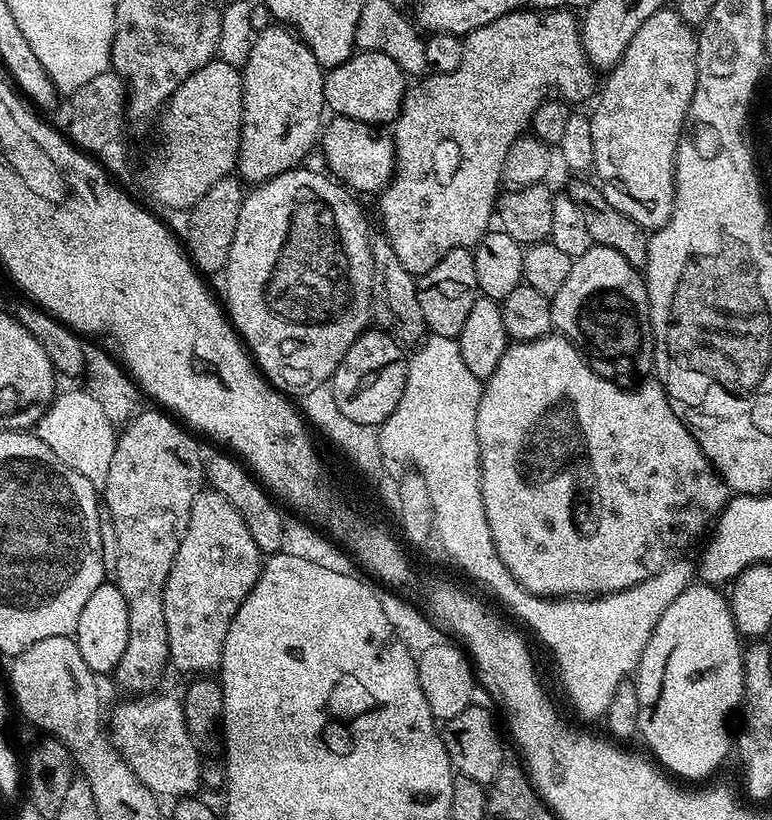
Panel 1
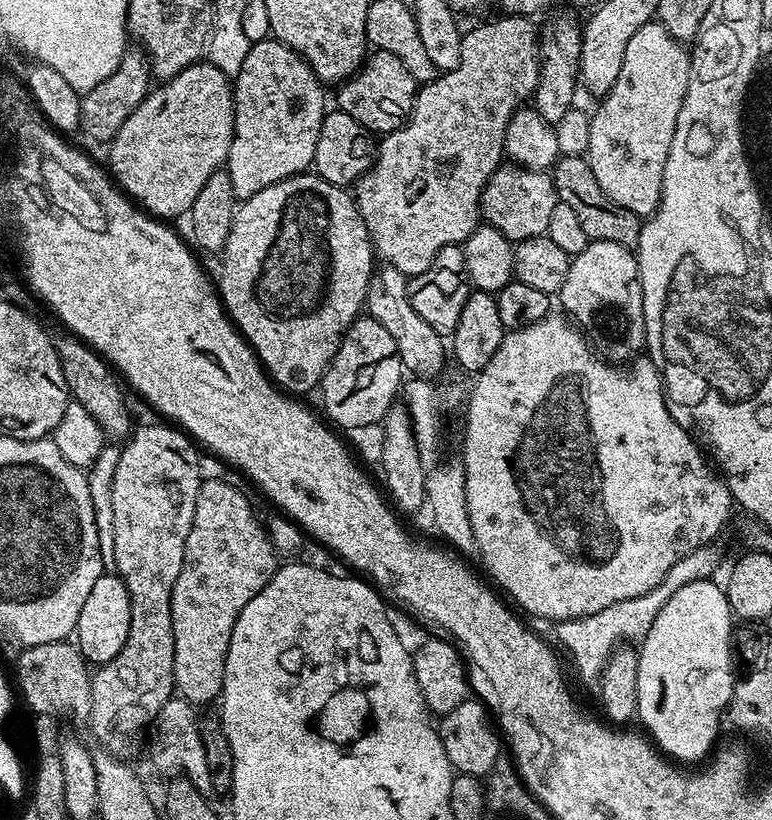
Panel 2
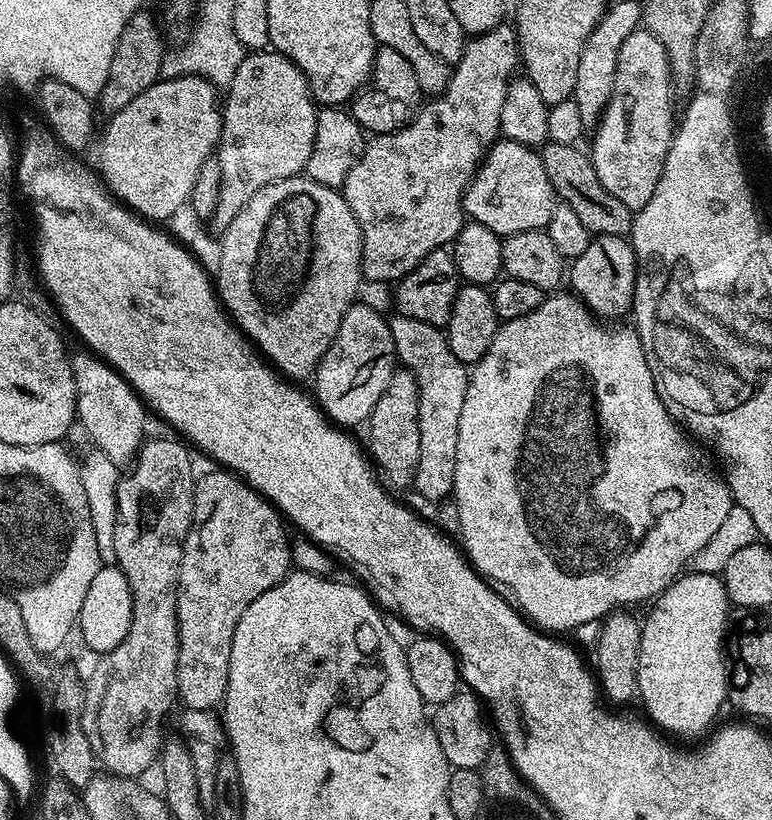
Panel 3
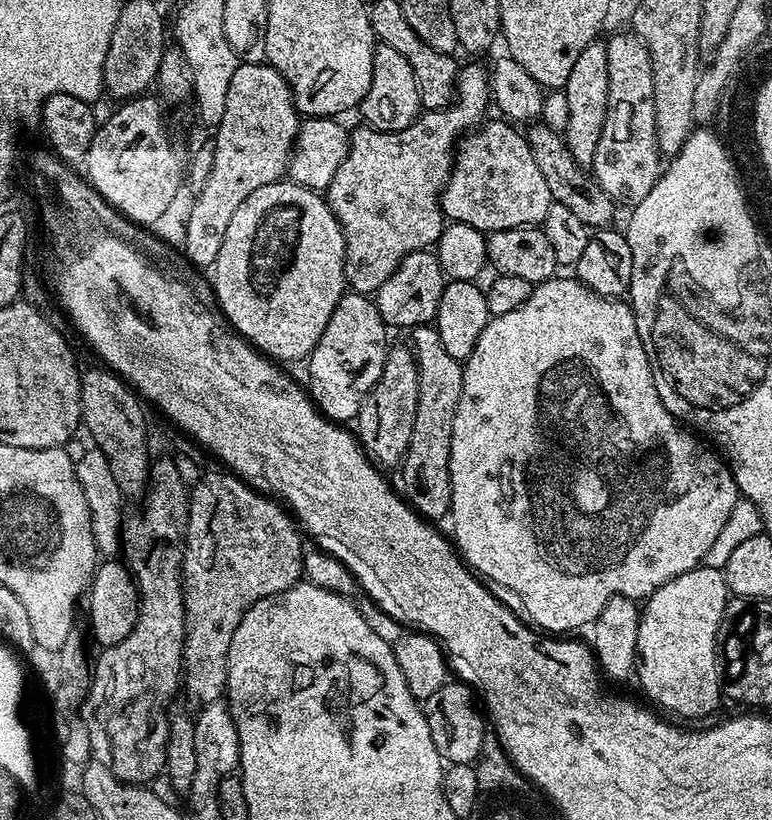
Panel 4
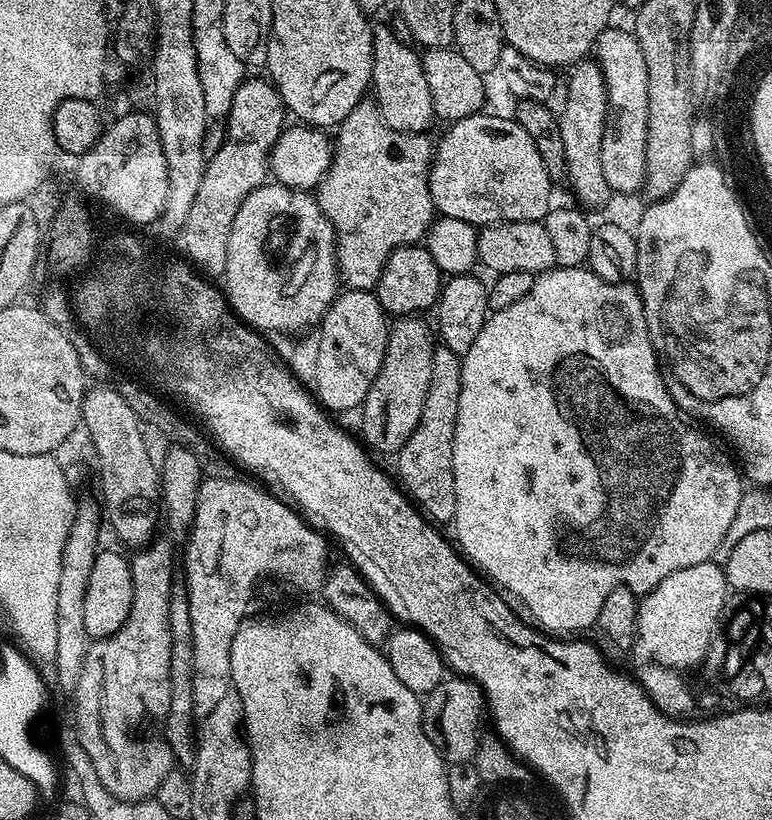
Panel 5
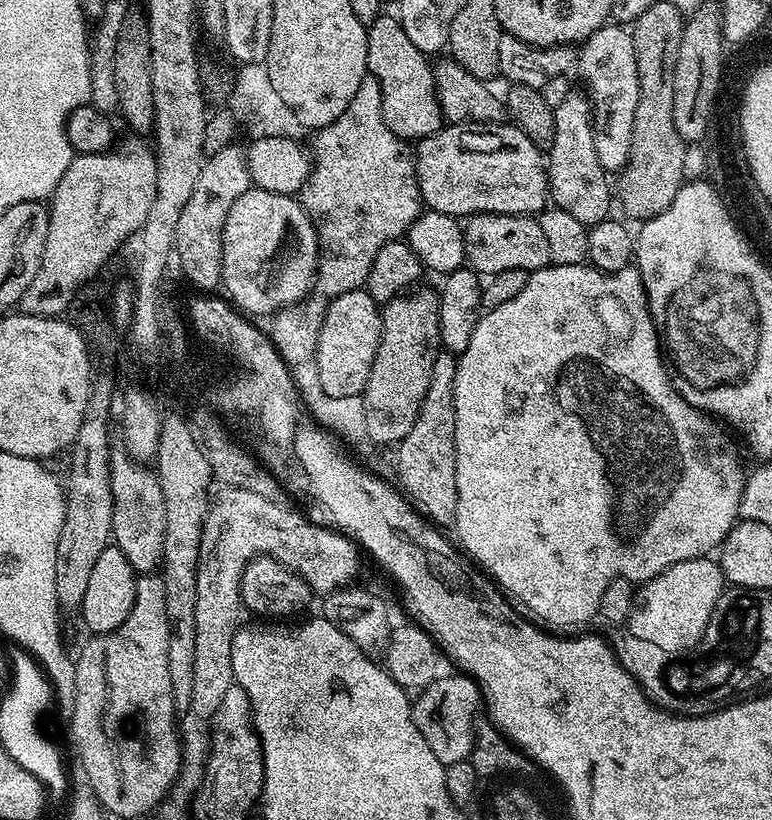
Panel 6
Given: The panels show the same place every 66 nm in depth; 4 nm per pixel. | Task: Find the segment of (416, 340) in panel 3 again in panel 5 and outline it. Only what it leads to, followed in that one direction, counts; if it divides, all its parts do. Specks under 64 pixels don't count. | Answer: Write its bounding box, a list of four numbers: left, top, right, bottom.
[396,346,462,522]

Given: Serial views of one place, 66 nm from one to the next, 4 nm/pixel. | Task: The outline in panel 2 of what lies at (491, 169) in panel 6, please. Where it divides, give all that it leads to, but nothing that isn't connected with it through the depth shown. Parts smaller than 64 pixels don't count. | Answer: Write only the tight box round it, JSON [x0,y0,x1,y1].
[480,162,558,241]

